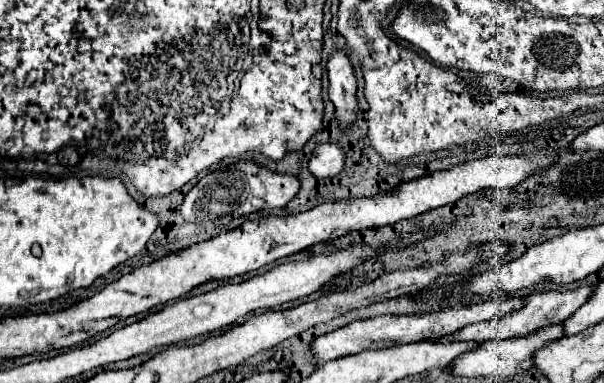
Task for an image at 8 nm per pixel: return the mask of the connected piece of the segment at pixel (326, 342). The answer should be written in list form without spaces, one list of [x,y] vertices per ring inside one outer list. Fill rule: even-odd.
[[[487,299],[479,303],[463,305],[463,307],[453,307],[453,309],[443,309],[439,313],[425,313],[425,315],[399,315],[399,317],[373,317],[365,321],[355,321],[349,323],[337,331],[331,331],[327,335],[317,337],[311,343],[311,355],[317,363],[333,361],[345,355],[361,353],[361,351],[377,351],[377,349],[389,349],[395,345],[405,345],[405,343],[417,343],[429,337],[445,337],[449,333],[455,333],[469,323],[481,323],[489,319],[497,319],[501,315],[507,315],[511,311],[517,311],[523,305],[523,299]]]

